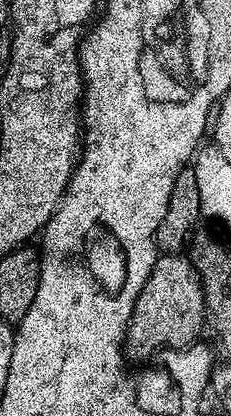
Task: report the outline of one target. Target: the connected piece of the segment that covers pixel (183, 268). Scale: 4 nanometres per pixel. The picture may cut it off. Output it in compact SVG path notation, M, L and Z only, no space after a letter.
M181 253L158 256L131 311L131 319L125 332L128 356L141 361L152 353L157 355L166 349L184 349L200 338L197 336L201 333L201 324L204 326L206 321L205 292L193 262Z

